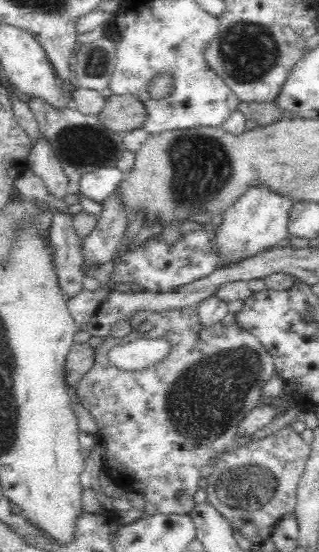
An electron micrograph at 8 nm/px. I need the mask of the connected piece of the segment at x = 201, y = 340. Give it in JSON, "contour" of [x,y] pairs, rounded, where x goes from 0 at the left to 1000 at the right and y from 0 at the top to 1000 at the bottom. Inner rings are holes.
{"contour":[[[614,556],[592,558],[555,558],[530,560],[524,563],[429,563],[429,567],[411,567],[404,578],[411,592],[411,603],[392,611],[354,611],[335,609],[323,621],[292,630],[292,661],[285,668],[235,696],[229,708],[251,723],[254,734],[292,754],[292,759],[304,764],[307,774],[307,795],[317,797],[317,808],[335,813],[329,817],[329,828],[320,839],[323,855],[345,861],[357,875],[386,888],[417,888],[448,899],[455,915],[448,915],[448,929],[455,933],[486,931],[589,931],[599,922],[611,918],[611,904],[605,897],[618,893],[624,886],[624,868],[630,868],[630,846],[639,846],[658,833],[665,835],[687,817],[718,815],[737,793],[749,788],[752,766],[777,754],[793,741],[828,736],[818,726],[818,705],[831,694],[843,694],[850,687],[865,683],[862,656],[850,638],[831,632],[831,627],[812,618],[812,612],[790,603],[781,603],[771,596],[737,582],[730,589],[696,589],[693,583],[668,585],[668,589],[639,589],[639,583],[627,580]],[[445,583],[473,583],[480,592],[458,603],[442,601],[429,592]],[[458,612],[461,616],[517,616],[530,620],[530,639],[517,647],[505,649],[505,654],[483,656],[480,661],[461,661],[448,668],[423,668],[423,672],[392,672],[342,659],[335,652],[335,639],[354,627],[386,625],[389,621],[439,616]]]}

